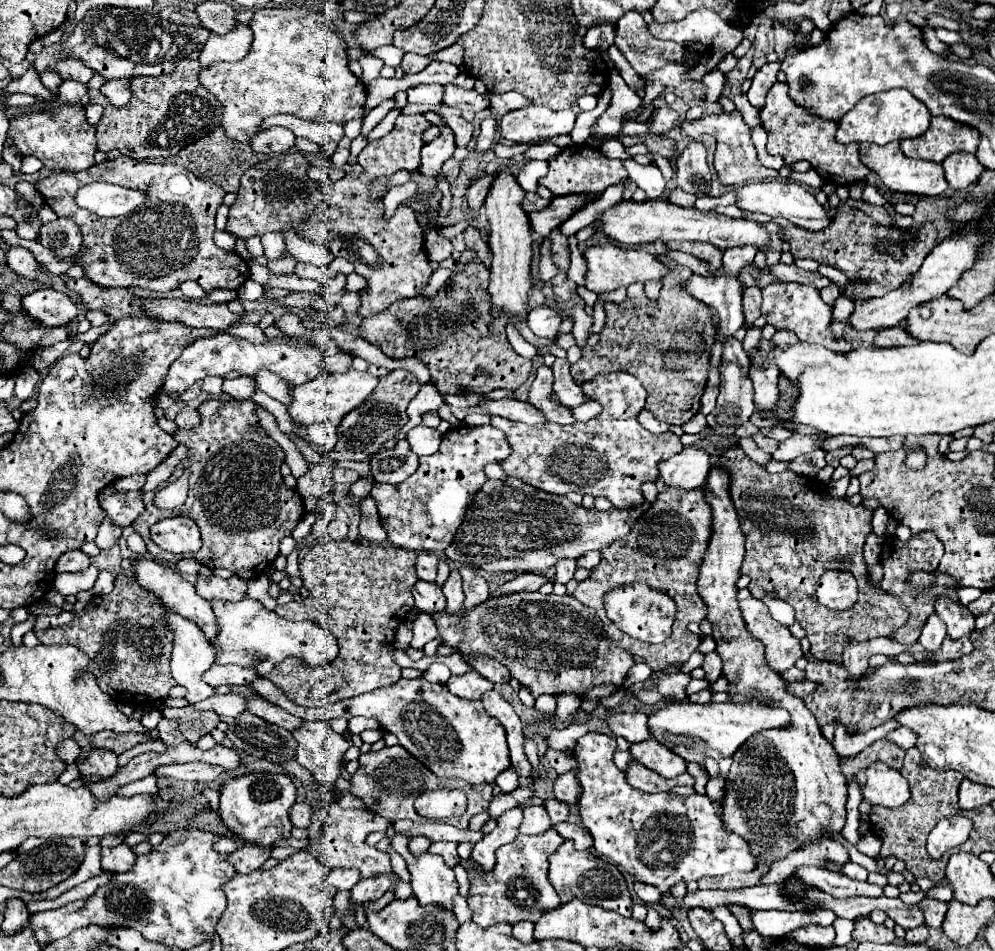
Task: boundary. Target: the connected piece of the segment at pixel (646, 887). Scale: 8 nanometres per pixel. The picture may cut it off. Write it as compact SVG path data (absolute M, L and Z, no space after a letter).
M635 882L635 894L645 902L645 904L655 904L661 898L661 892L651 886L651 884L643 884L643 882Z

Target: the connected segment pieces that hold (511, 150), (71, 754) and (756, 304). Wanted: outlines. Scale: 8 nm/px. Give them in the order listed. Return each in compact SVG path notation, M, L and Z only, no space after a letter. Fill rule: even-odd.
M497 144L494 147L494 153L499 158L509 160L517 154L522 154L525 150L533 146L535 146L535 144L533 145L513 144L510 146Z
M73 738L63 740L63 744L59 746L59 752L57 752L57 756L61 760L65 760L67 764L73 764L73 760L77 758L77 754L79 754L79 746L77 746L77 742Z
M743 292L743 314L745 314L745 324L753 326L753 322L761 316L761 294L755 292Z

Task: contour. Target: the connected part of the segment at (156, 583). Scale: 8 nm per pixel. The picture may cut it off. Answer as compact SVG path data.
M139 558L139 560L133 560L135 564L135 572L137 572L137 582L143 586L143 588L149 588L151 592L155 592L169 608L173 608L175 612L179 612L181 616L193 620L209 640L215 640L217 638L217 620L213 616L213 608L207 600L203 600L201 596L197 596L195 592L195 586L191 582L187 582L183 576L179 576L177 572L173 572L169 566L163 566L163 564L157 564L155 560L149 560L149 558Z

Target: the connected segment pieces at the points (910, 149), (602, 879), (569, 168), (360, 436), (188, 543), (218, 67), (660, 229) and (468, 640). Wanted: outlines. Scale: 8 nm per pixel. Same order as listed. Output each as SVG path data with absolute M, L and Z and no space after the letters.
M937 116L931 126L919 138L903 140L901 150L909 158L921 158L929 162L943 162L953 152L977 152L979 132L967 124L957 124L947 116Z
M565 840L549 856L549 882L557 890L563 904L577 898L585 904L615 910L621 916L631 916L631 906L633 906L631 894L629 894L627 882L625 882L623 874L617 870L617 866L591 854L591 852L587 852L587 850L577 850L573 846L573 840Z
M573 144L565 148L561 154L557 154L553 160L549 160L549 174L539 180L541 186L549 188L555 196L565 196L565 194L579 194L579 192L589 192L589 194L599 194L607 186L619 184L623 178L627 178L627 172L621 164L621 160L611 160L605 158L597 148L591 148L587 144Z
M393 370L389 376L381 378L377 388L371 392L371 396L353 412L349 412L337 426L339 440L335 448L329 452L329 458L331 460L371 460L371 456L379 452L387 440L395 438L397 432L407 424L407 404L415 398L419 386L421 386L419 380L407 370Z
M175 516L153 524L153 542L167 552L187 554L201 548L201 534L195 520Z
M305 6L257 8L249 28L255 34L255 40L243 60L217 62L203 68L199 74L199 82L223 104L223 128L229 138L251 142L251 138L259 132L261 120L271 114L293 114L311 122L349 122L353 118L363 118L363 106L367 100L365 84L349 70L345 54L347 44L339 38L327 16Z
M621 200L615 208L603 212L603 216L595 222L597 228L607 234L613 240L619 240L623 244L645 244L655 240L697 240L717 246L719 250L727 250L733 246L755 246L755 248L767 248L771 238L765 228L765 224L743 220L743 218L729 218L719 216L717 212L709 210L697 210L697 208L681 208L671 204L669 200L645 200L645 202L633 202L633 200Z
M521 592L489 598L487 602L471 610L463 609L457 614L447 614L444 610L432 616L443 644L454 648L461 656L497 658L511 670L511 676L531 692L533 698L539 698L541 694L577 694L581 700L601 700L615 694L623 686L631 666L635 664L633 654L621 650L617 644L613 644L613 640L609 640L609 636L605 636L603 624L597 620L593 608L577 602L573 596Z

